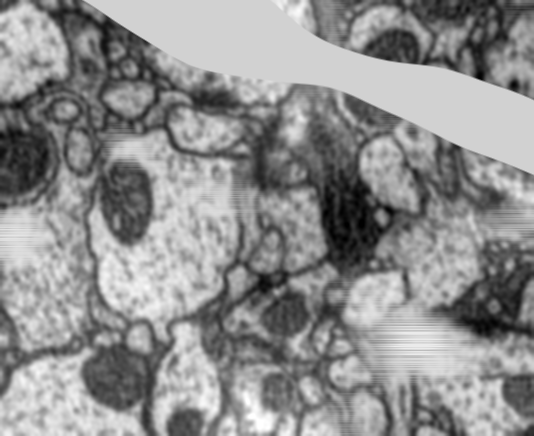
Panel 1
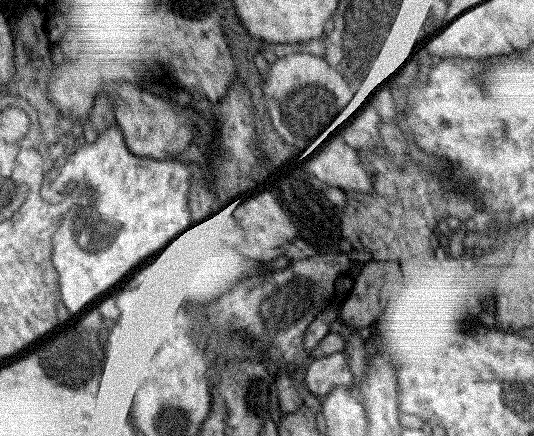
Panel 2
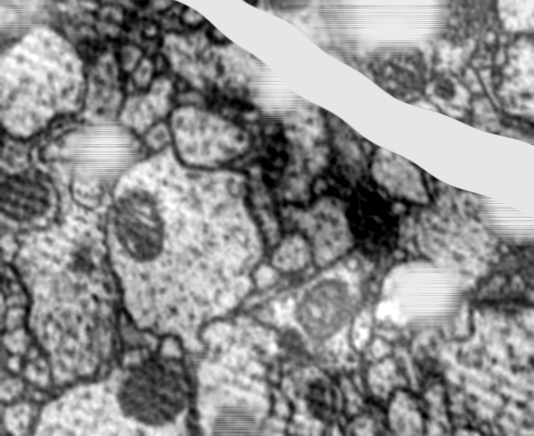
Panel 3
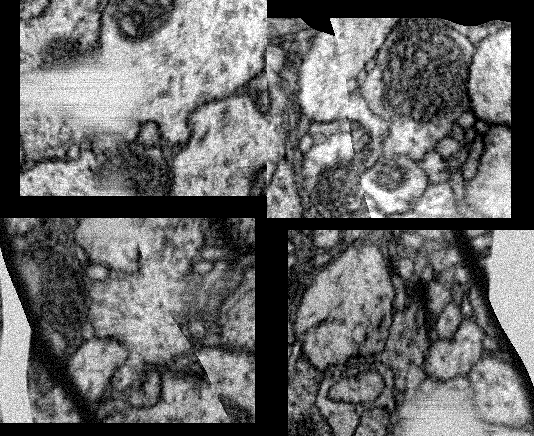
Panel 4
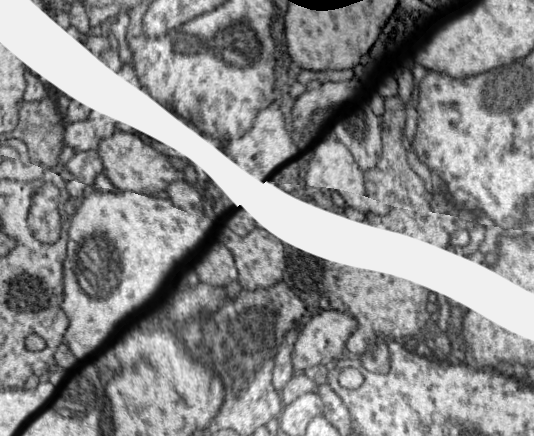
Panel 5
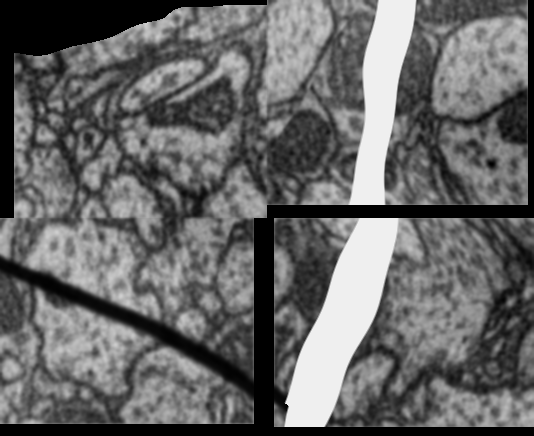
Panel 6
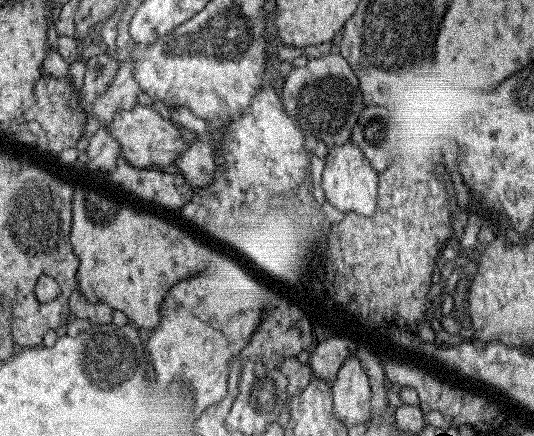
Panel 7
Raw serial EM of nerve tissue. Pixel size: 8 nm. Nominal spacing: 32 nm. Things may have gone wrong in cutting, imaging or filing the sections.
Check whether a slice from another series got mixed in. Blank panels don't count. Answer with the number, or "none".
none

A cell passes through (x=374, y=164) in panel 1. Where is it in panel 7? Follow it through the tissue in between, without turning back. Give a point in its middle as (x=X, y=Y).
(x=349, y=180)

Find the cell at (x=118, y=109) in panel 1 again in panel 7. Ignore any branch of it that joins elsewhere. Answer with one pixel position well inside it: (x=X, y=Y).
(x=123, y=93)

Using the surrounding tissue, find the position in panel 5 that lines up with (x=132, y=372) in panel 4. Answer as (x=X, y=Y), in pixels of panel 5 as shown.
(x=365, y=341)

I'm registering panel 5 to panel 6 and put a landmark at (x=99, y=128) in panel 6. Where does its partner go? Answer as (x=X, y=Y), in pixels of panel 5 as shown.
(x=120, y=52)

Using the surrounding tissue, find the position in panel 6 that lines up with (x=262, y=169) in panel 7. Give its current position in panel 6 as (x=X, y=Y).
(x=209, y=228)

